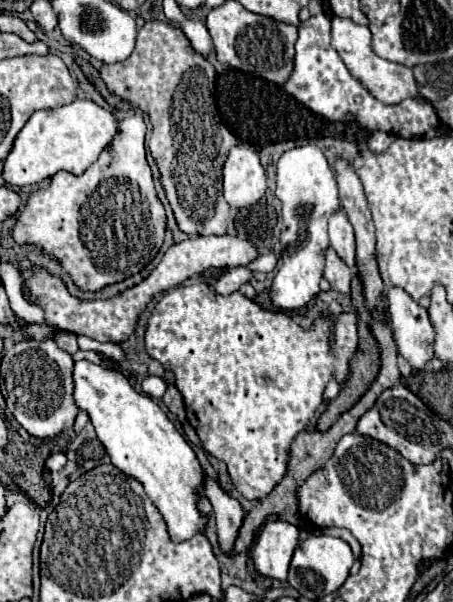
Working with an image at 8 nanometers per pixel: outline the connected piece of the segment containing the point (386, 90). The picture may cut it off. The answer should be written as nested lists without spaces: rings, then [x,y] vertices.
[[[332,17],[332,47],[338,51],[340,59],[344,61],[344,65],[348,67],[348,71],[362,81],[362,85],[382,103],[386,105],[394,105],[400,103],[406,97],[418,97],[418,87],[416,87],[416,79],[412,75],[412,69],[386,61],[382,57],[378,57],[372,51],[372,33],[366,25],[358,25],[348,17]]]

